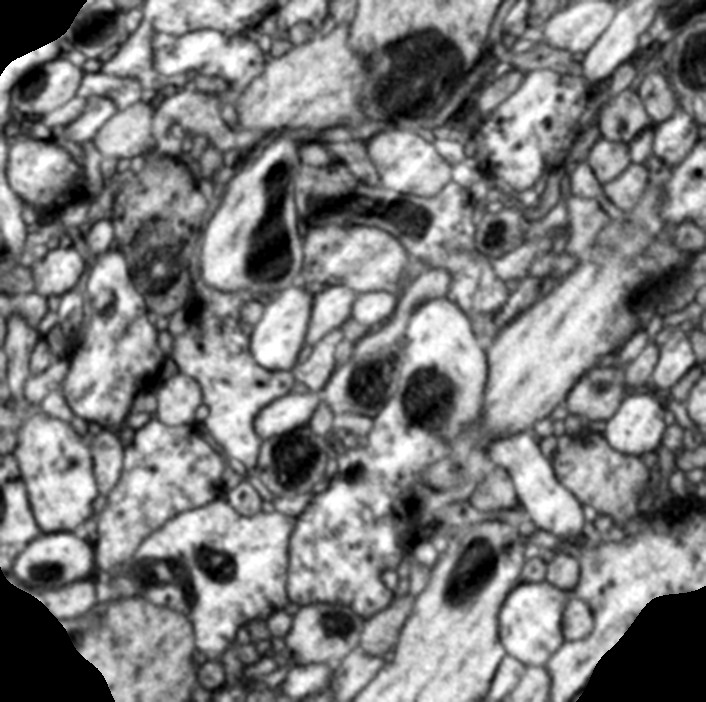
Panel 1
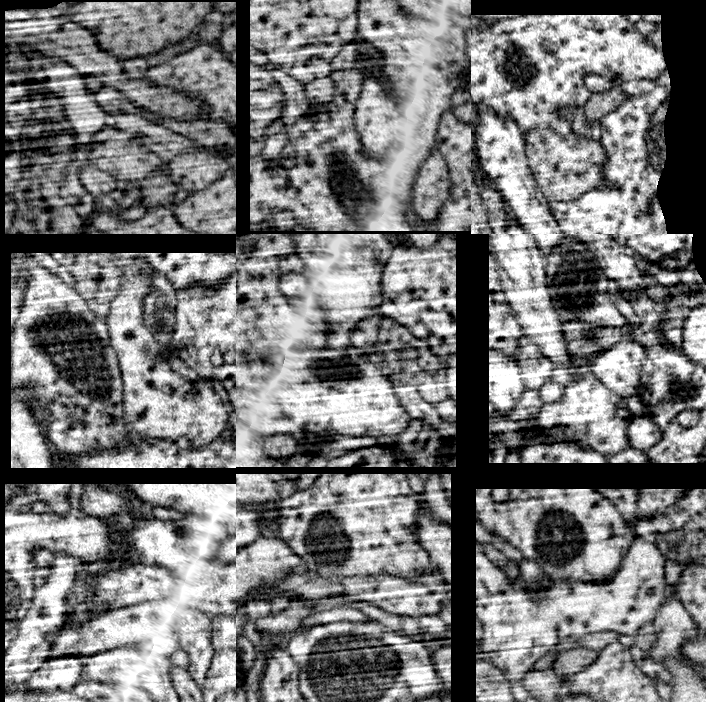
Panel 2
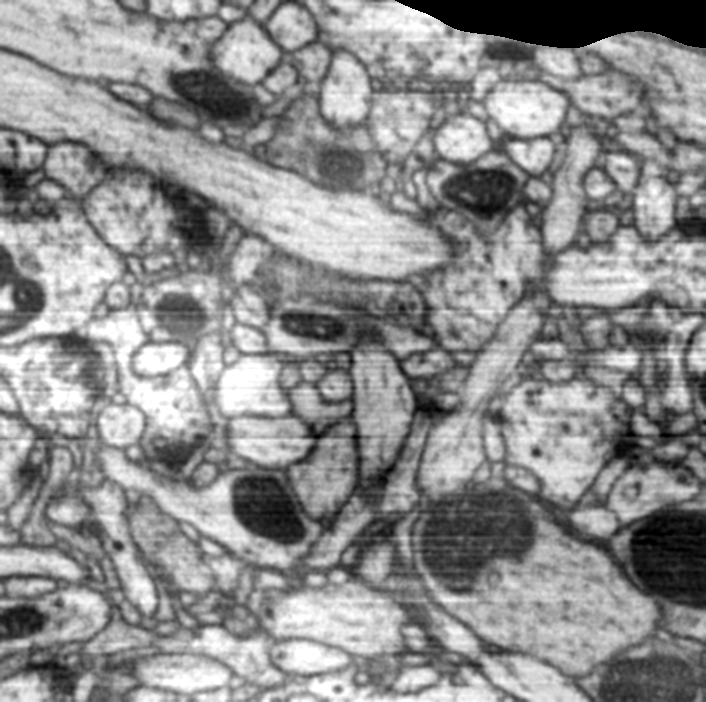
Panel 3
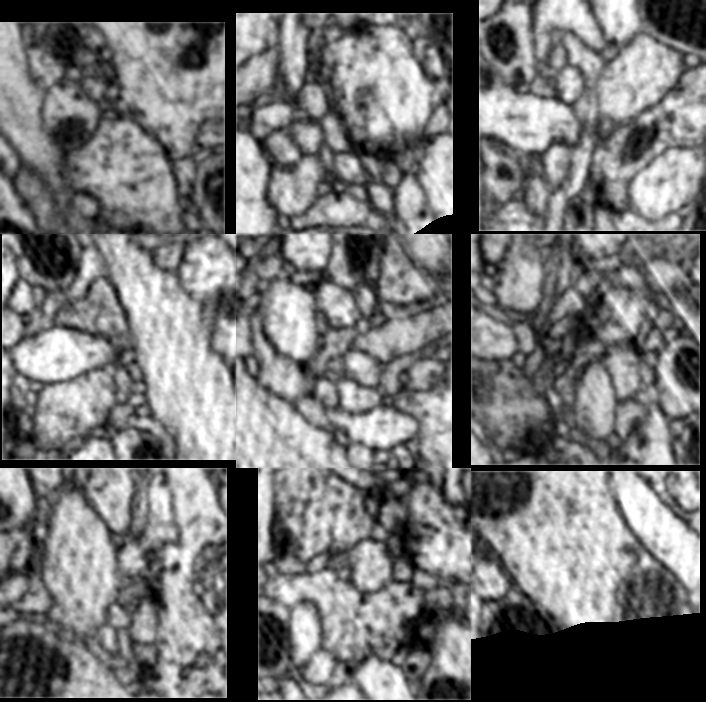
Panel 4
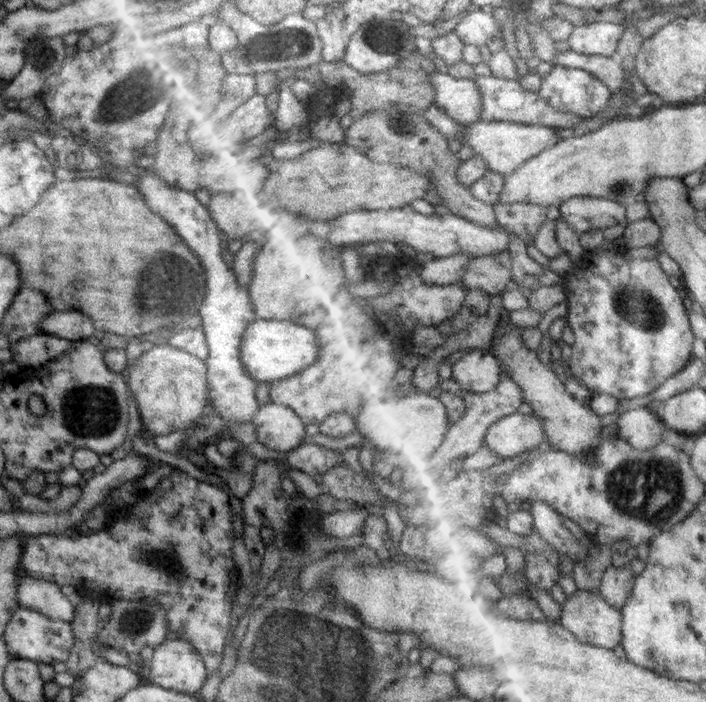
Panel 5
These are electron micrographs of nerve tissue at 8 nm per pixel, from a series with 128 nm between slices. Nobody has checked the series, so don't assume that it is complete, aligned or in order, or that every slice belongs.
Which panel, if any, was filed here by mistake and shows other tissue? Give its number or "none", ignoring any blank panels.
2

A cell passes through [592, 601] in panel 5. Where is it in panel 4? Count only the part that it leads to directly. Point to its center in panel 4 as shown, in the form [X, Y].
[69, 114]

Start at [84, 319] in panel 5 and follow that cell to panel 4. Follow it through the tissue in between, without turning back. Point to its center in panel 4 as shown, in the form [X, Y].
[490, 581]

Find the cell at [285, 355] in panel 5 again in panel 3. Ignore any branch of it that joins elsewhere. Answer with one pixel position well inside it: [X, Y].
[278, 444]

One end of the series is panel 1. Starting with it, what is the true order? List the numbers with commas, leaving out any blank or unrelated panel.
1, 4, 3, 5

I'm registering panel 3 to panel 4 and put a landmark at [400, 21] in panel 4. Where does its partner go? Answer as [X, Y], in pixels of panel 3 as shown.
[494, 462]

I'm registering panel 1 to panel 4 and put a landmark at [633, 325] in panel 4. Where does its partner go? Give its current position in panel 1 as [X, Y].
[27, 153]

